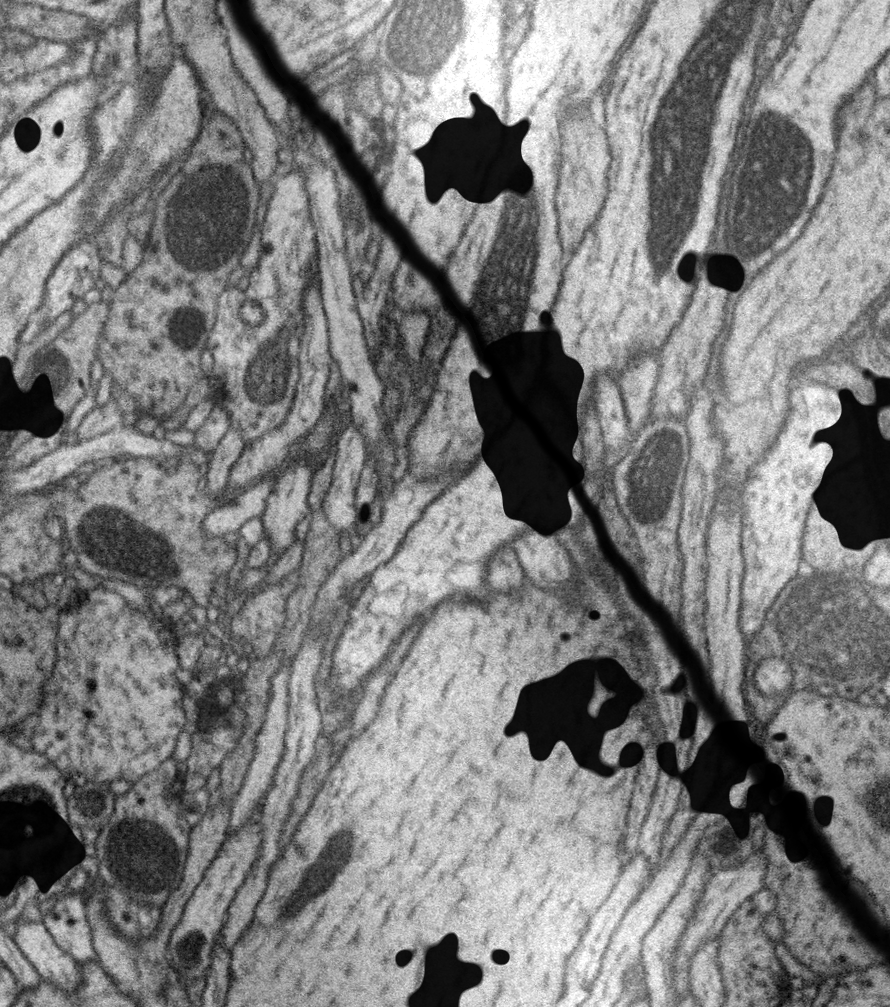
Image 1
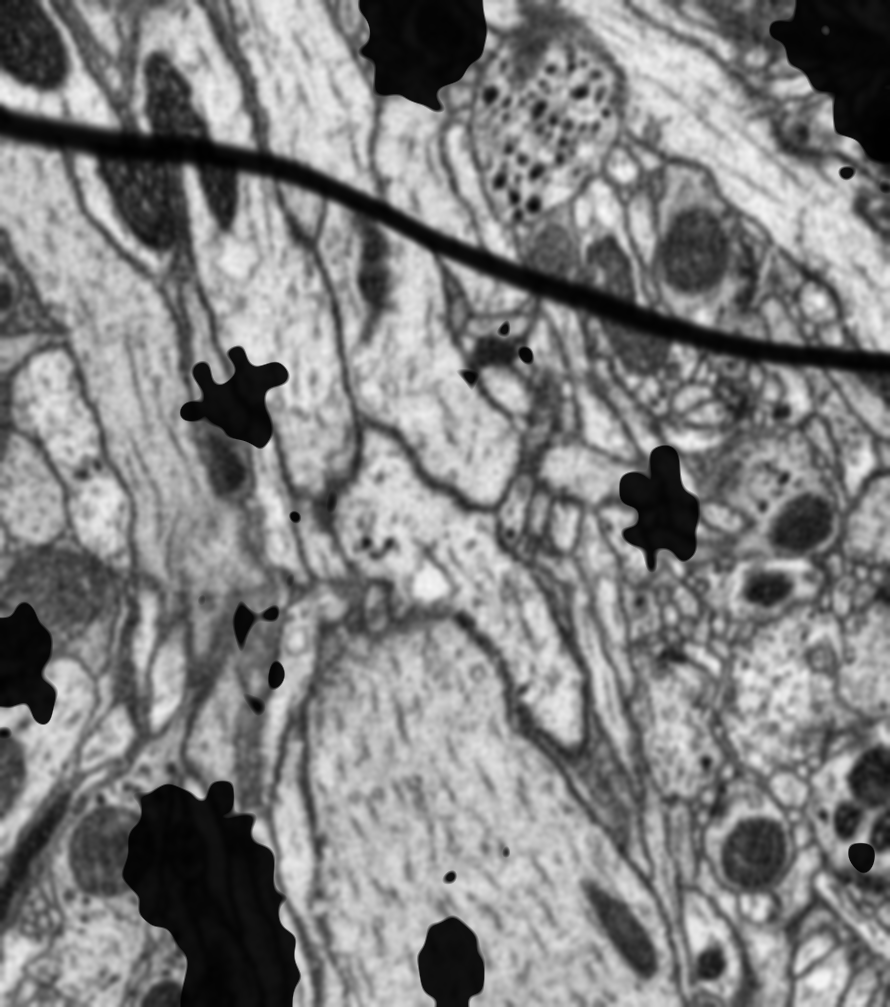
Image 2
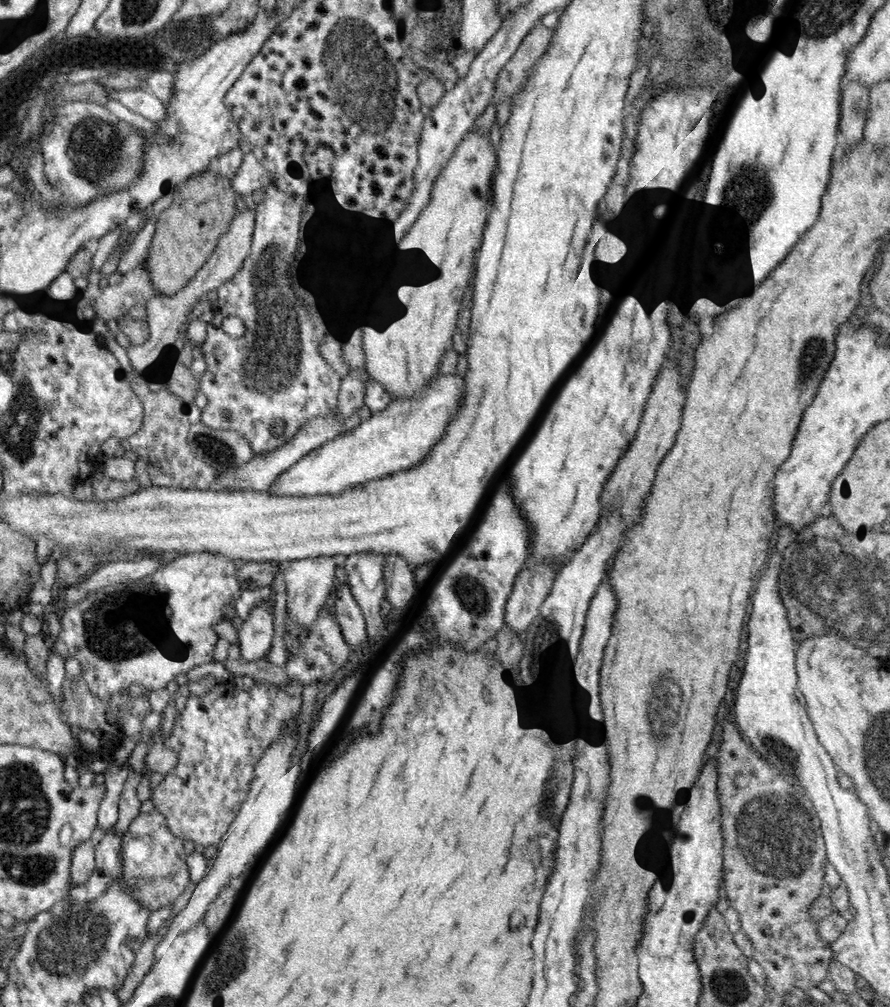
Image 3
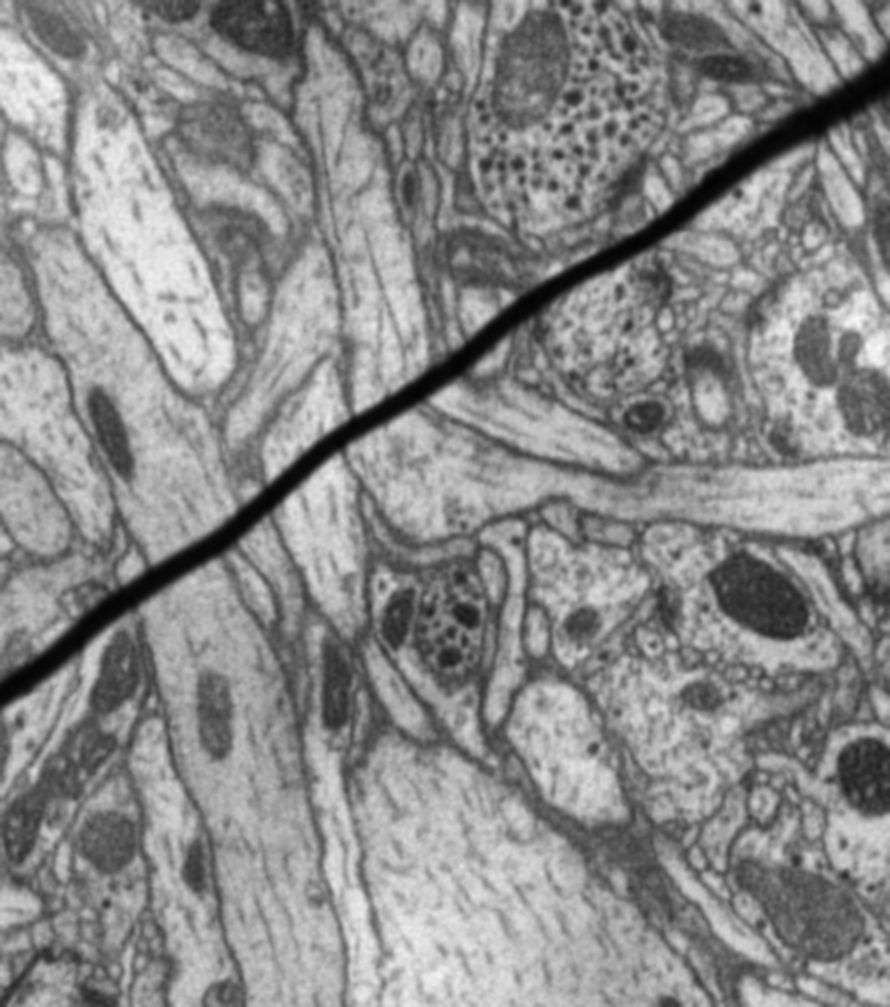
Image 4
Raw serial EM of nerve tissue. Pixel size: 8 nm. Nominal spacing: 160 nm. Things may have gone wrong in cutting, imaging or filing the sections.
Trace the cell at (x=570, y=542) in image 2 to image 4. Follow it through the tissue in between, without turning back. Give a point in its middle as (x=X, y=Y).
(x=536, y=627)

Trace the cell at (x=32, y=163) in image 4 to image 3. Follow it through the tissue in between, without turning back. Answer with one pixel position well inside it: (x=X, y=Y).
(x=886, y=118)

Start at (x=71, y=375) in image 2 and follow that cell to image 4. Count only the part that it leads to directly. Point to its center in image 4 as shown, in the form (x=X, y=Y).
(x=18, y=393)

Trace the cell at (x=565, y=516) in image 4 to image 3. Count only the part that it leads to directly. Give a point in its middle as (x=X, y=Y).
(x=306, y=583)

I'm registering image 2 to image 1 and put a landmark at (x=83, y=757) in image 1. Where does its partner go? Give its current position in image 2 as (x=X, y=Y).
(x=814, y=749)

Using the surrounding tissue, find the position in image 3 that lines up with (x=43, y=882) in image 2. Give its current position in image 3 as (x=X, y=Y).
(x=849, y=867)

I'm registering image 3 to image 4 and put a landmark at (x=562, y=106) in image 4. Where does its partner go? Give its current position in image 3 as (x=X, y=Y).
(x=329, y=116)

